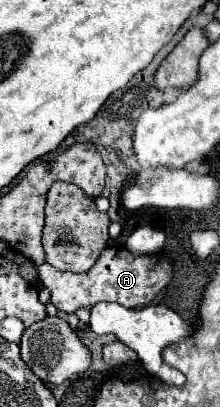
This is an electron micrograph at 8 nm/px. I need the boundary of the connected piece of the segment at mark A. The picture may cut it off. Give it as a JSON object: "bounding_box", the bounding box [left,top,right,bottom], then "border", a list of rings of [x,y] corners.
{"bounding_box":[39,247,171,313],"border":[[[107,247],[103,255],[97,259],[95,267],[87,273],[69,273],[57,271],[49,263],[39,265],[39,279],[43,287],[49,289],[51,301],[57,309],[75,313],[79,307],[93,307],[99,301],[115,301],[129,309],[139,309],[171,281],[171,265],[165,255],[149,255],[149,257],[131,257],[123,247]]]}

